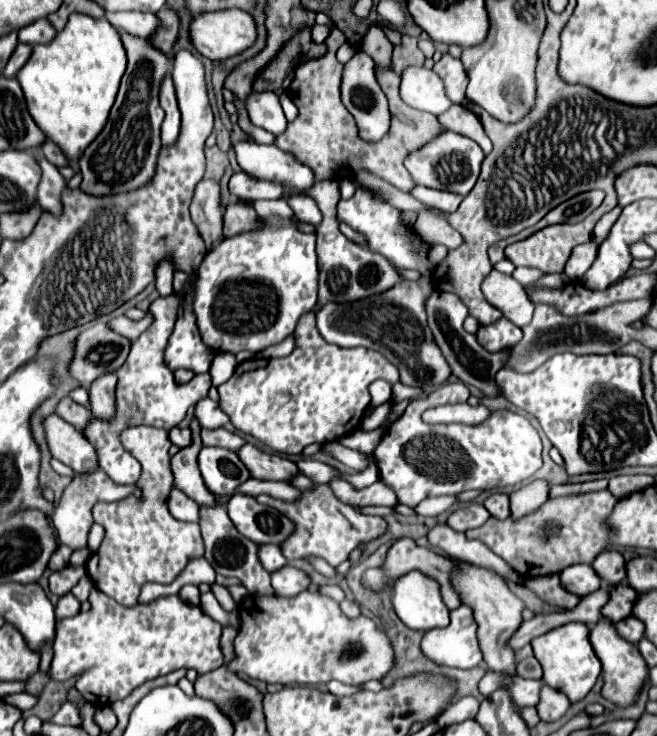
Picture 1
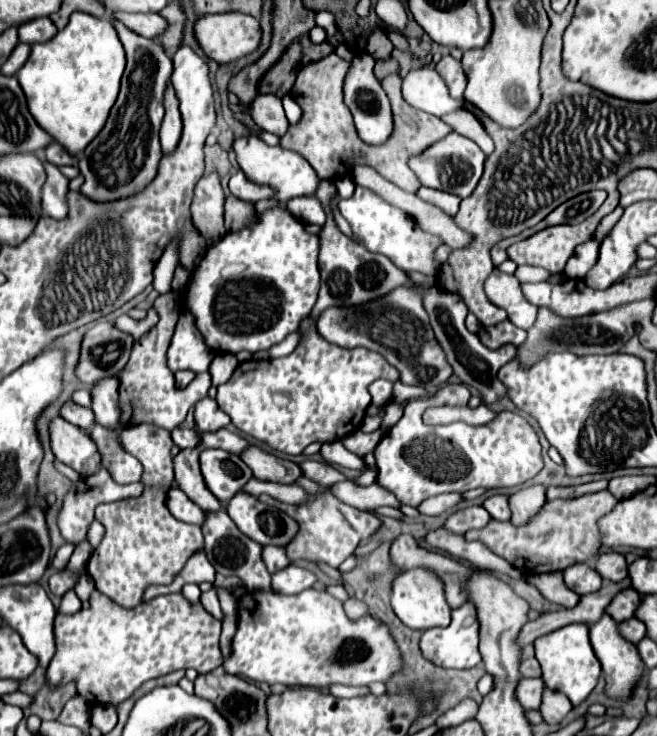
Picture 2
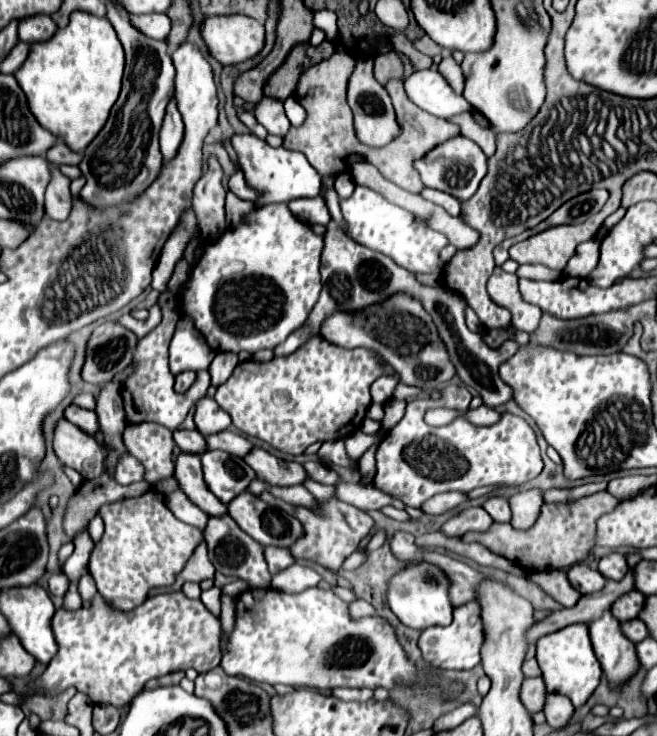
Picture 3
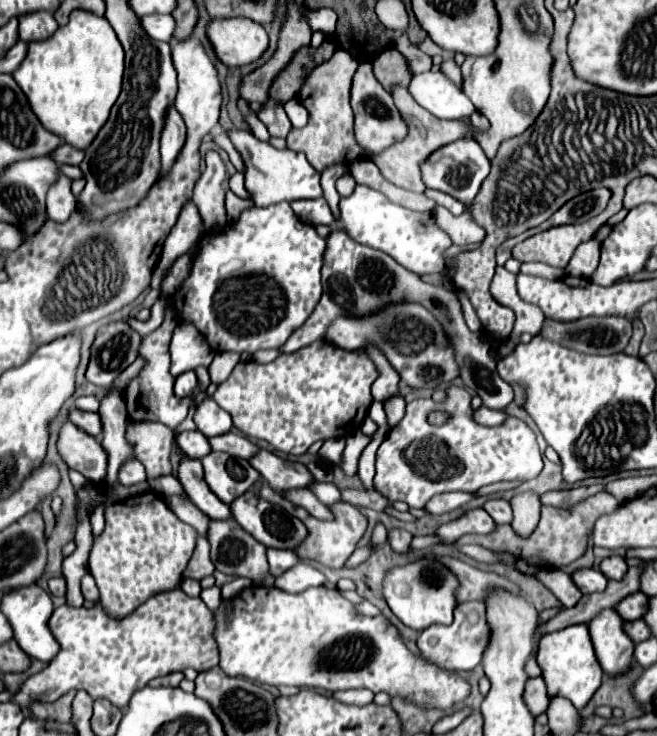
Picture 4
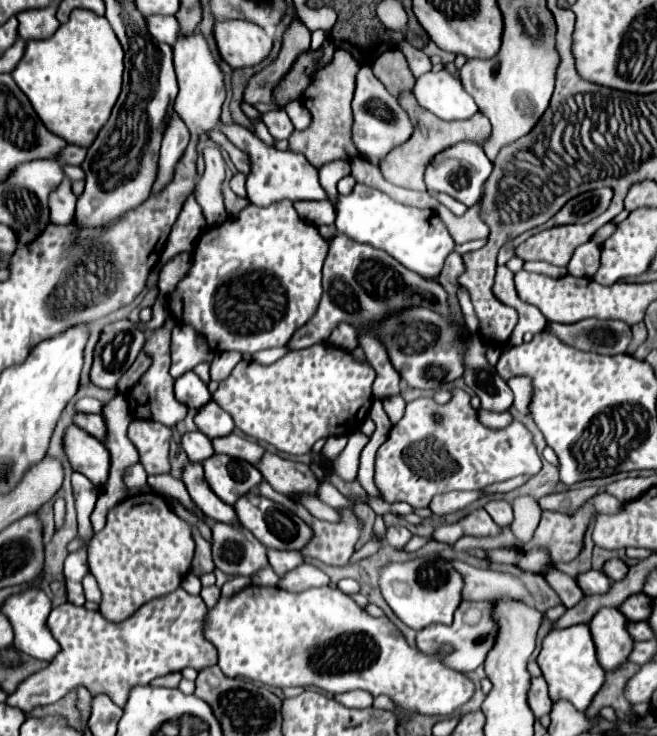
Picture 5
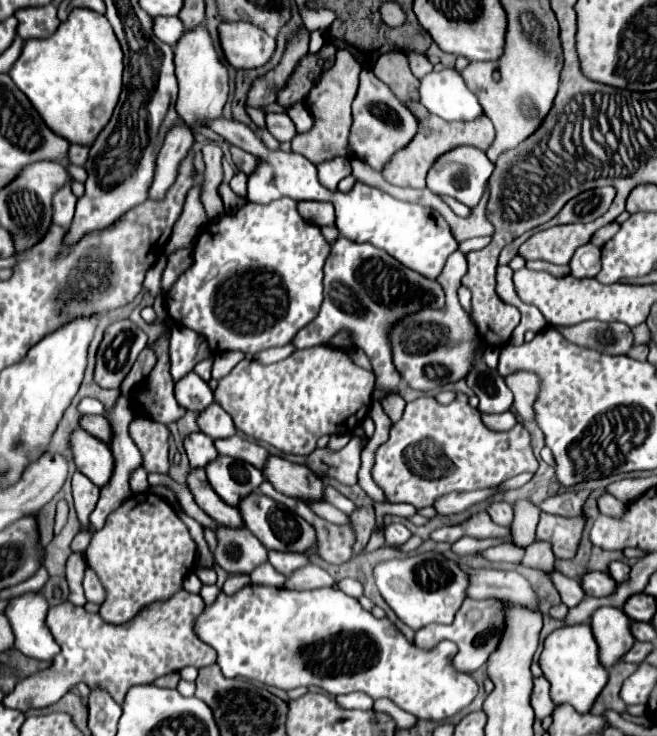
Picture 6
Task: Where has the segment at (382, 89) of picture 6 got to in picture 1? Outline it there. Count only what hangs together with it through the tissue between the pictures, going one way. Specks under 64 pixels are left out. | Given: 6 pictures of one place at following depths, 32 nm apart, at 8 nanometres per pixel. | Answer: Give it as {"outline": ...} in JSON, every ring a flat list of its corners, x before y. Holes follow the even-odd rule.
{"outline":[[364,52,354,54,354,58,350,62,346,62,346,66,344,66,342,102,352,112,362,140,378,142,378,140,382,140,382,136,386,136,386,130,390,130,388,100,386,100,386,94,382,92,376,76,374,76,374,60]]}

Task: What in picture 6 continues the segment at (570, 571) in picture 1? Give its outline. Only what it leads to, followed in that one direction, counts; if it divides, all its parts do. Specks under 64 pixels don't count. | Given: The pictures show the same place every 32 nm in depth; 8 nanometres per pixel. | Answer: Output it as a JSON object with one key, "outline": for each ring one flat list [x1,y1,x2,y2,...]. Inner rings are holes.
{"outline":[[590,572,582,576,582,588,588,596,596,596,596,598,612,596,616,592,616,586,618,586,616,580,608,572]]}

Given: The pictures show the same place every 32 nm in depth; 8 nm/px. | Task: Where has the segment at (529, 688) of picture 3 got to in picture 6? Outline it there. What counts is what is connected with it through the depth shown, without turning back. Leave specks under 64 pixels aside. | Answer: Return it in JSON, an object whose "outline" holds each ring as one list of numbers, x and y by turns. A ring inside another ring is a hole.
{"outline":[[534,678,534,692,532,692,532,708,536,712,538,720,544,720,546,716,552,716,556,706,550,698,550,684,546,678]]}

